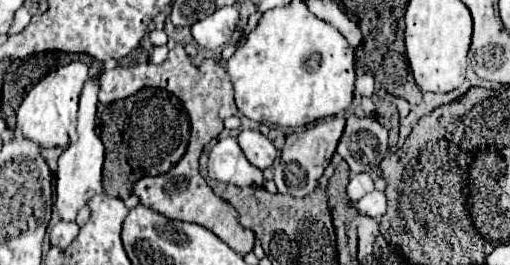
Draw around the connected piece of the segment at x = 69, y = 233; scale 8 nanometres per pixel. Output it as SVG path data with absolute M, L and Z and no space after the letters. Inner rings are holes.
M59 221L50 233L50 243L66 249L76 239L78 231L80 231L80 227L78 227L76 221L70 221L70 223L68 221Z

